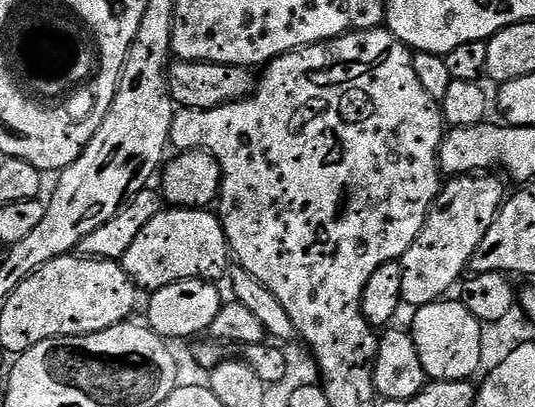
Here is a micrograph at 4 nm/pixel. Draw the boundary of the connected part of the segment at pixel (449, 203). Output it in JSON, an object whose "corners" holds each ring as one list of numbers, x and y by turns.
{"corners":[[498,175,456,176,440,188,434,210,428,214,421,234,417,234,413,246,405,250,401,261,404,305,411,304,412,309,417,309,432,304,434,300,444,299,450,293,447,291,464,279,463,271,466,273,470,269,473,254,477,254,477,246,481,246,481,238,489,234,489,226,493,226,499,209,503,207,505,191,495,176]]}

